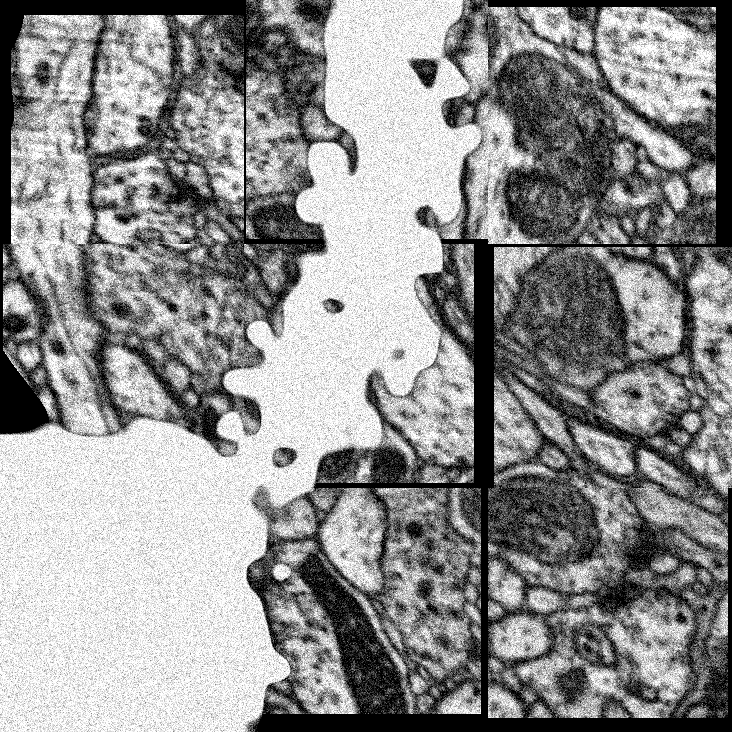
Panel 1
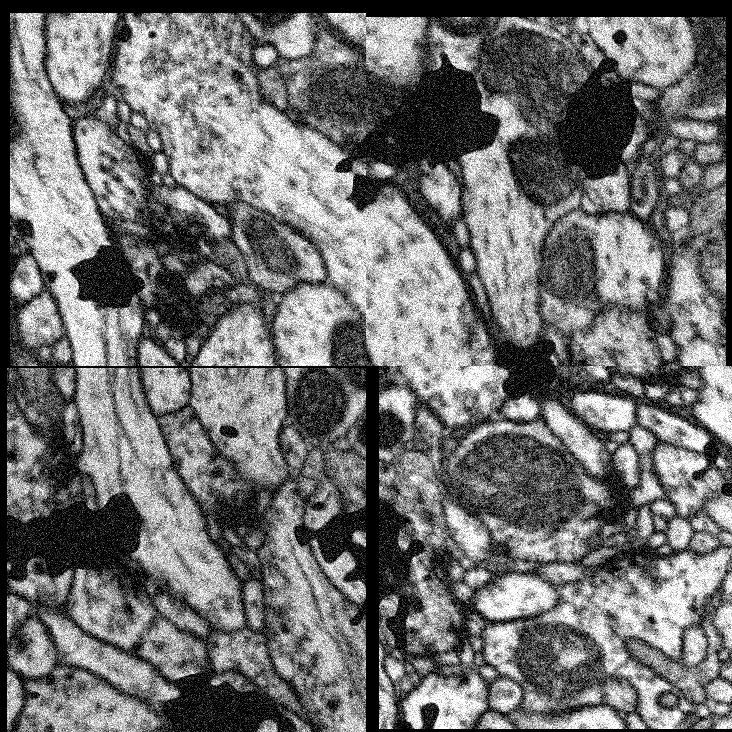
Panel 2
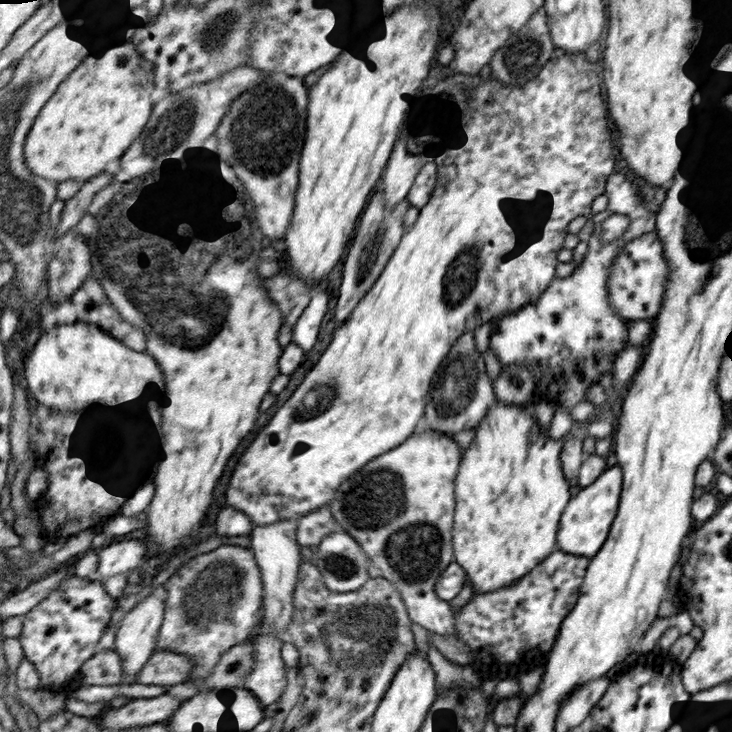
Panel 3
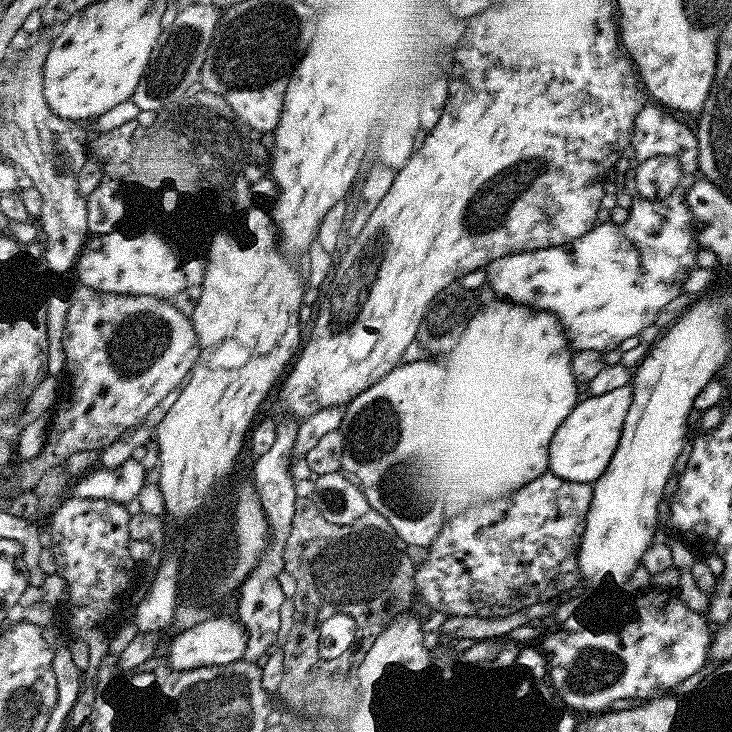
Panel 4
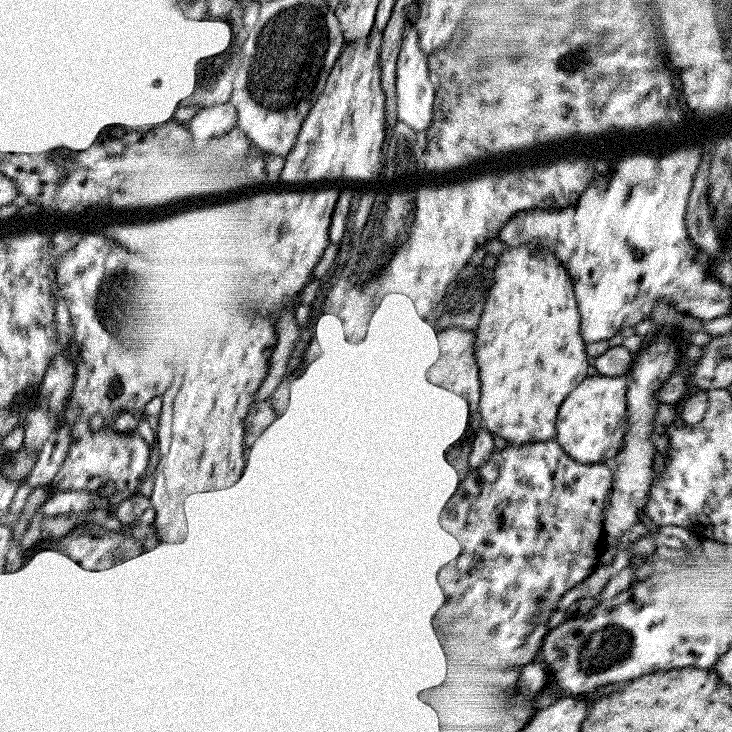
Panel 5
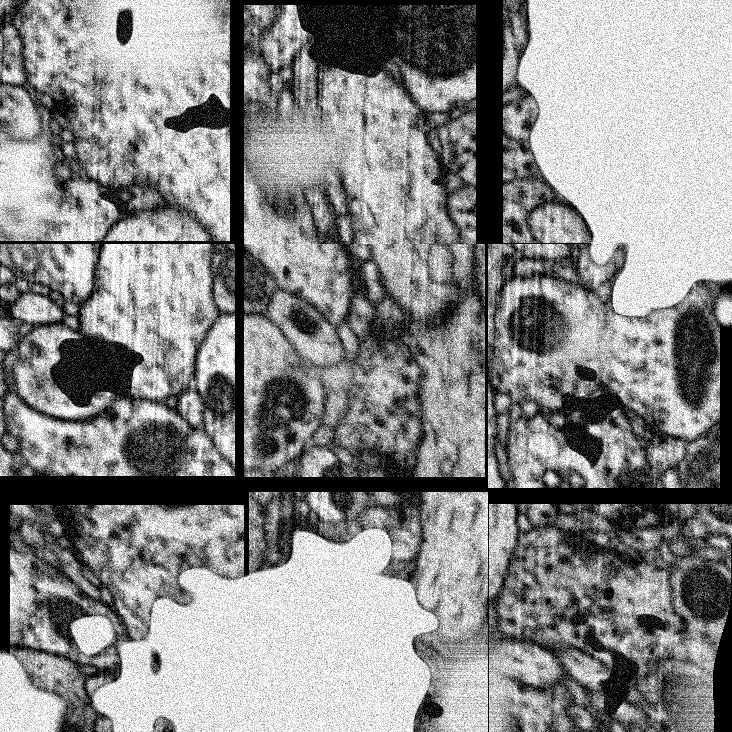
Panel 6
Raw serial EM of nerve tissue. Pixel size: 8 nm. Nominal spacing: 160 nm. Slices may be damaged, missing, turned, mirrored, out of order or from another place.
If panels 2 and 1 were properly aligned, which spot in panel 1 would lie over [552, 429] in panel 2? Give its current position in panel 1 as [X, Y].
[569, 469]

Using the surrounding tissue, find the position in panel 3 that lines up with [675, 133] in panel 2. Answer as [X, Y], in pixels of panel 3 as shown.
[19, 240]

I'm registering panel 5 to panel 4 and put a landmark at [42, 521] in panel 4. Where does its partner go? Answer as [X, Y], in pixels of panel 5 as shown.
[42, 503]

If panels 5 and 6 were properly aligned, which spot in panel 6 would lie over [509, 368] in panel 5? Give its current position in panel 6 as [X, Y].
[174, 338]

